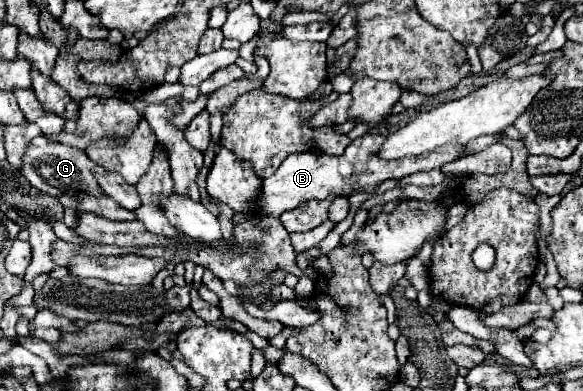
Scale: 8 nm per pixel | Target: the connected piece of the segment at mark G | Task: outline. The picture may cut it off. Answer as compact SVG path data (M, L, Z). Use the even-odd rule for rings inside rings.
M38 136L34 140L30 140L30 144L26 146L26 152L22 156L22 168L20 168L22 176L36 186L42 192L48 192L52 196L76 196L80 192L88 192L88 194L102 194L98 182L96 182L96 174L104 174L106 170L98 164L94 164L84 150L80 148L72 148L72 146L64 146L60 142L48 140L44 136Z

